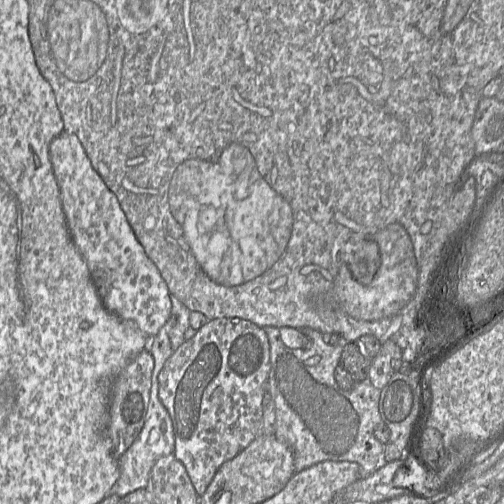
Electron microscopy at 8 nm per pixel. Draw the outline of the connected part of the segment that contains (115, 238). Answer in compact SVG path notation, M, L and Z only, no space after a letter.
M62 131L52 140L49 151L68 229L105 307L153 337L171 316L171 295L166 282L147 257L116 196L93 168L77 136Z

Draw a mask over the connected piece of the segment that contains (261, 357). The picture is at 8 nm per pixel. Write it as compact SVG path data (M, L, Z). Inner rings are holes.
M241 318L210 319L167 359L158 375L158 397L171 418L175 457L183 463L197 495L202 496L226 461L234 458L262 433L264 384L270 371L266 332Z

